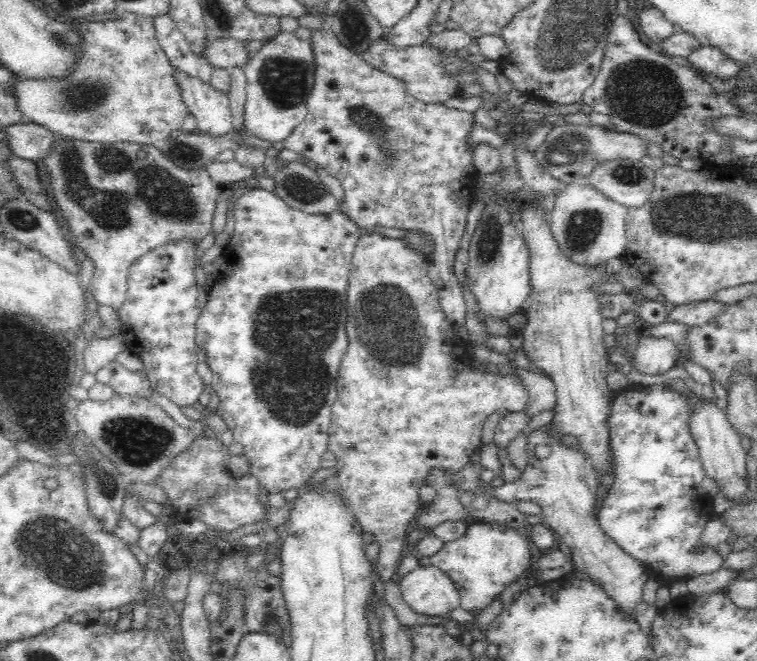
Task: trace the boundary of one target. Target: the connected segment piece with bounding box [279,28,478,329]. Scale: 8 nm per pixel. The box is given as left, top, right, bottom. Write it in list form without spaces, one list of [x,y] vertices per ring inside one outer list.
[[[329,28],[313,32],[311,40],[316,76],[306,102],[306,115],[279,147],[314,162],[317,168],[323,168],[341,182],[344,198],[337,202],[336,211],[355,222],[361,235],[381,227],[427,232],[435,242],[429,270],[430,279],[439,290],[440,306],[453,326],[464,329],[464,293],[452,266],[477,181],[478,170],[472,162],[472,149],[467,146],[467,137],[475,124],[474,114],[416,100],[407,93],[402,81],[369,66],[362,56],[340,43]]]

